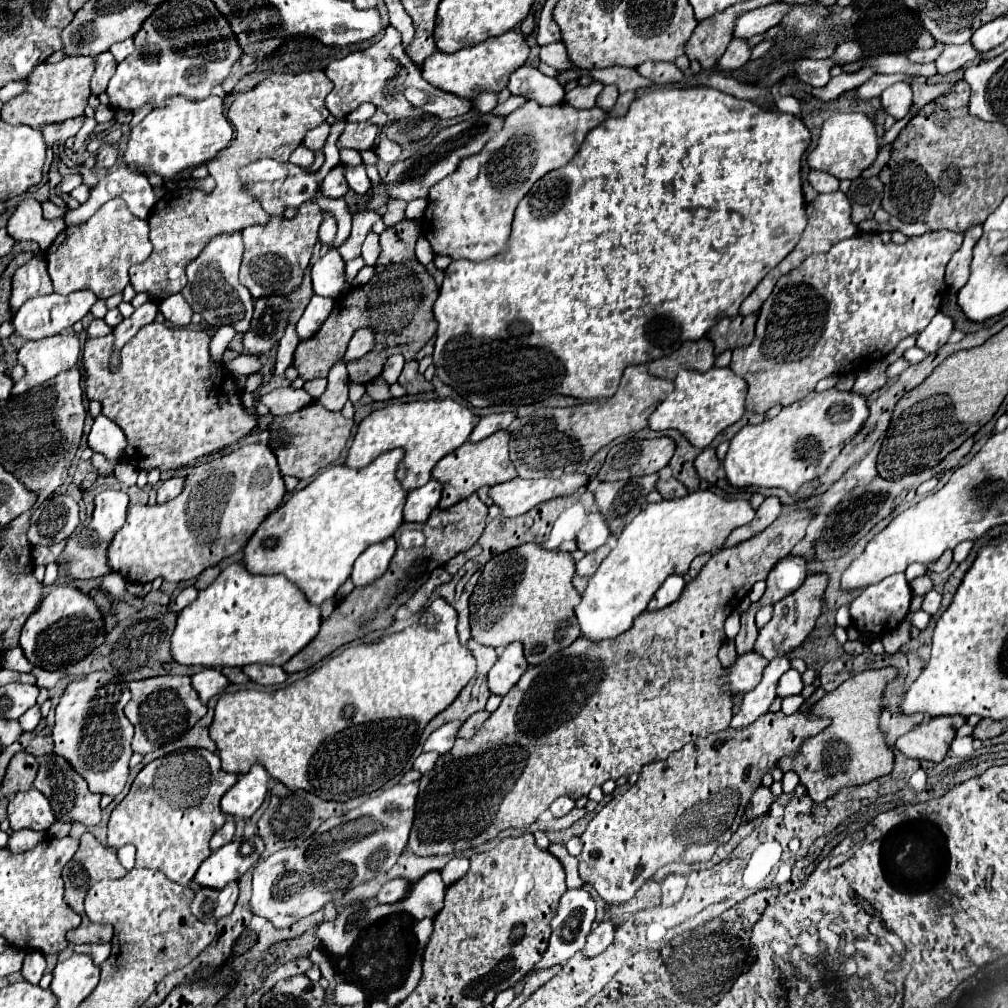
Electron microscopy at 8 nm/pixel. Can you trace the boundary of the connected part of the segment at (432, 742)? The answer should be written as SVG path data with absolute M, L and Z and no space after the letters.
M450 721L450 723L442 725L440 729L436 729L428 737L428 741L424 743L424 751L436 751L440 755L450 751L452 745L454 745L454 739L456 739L456 733L458 733L460 725L462 725L462 721Z

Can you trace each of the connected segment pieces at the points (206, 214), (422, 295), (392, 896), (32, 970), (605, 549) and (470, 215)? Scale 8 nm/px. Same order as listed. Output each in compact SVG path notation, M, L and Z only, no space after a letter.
M318 69L297 74L271 73L256 89L236 97L228 109L228 121L234 125L236 137L222 153L208 161L208 171L216 179L216 189L205 193L197 188L180 187L160 197L148 217L154 251L142 265L130 267L130 283L136 293L150 293L156 301L180 293L186 285L186 265L198 257L214 235L222 231L240 231L242 227L268 221L270 215L262 211L258 201L254 201L240 185L238 171L262 157L288 161L290 153L302 143L306 133L326 121L328 109L324 99L328 91L330 81L326 73Z
M410 219L388 227L380 235L382 253L376 263L376 275L364 287L354 287L344 297L336 299L336 305L320 331L312 339L298 345L292 365L304 381L326 377L336 363L344 361L348 341L360 327L370 327L376 331L376 347L360 361L346 361L352 383L370 383L376 379L382 373L384 361L394 353L402 353L406 361L412 361L424 343L434 337L436 319L432 315L432 305L438 297L438 287L426 267L418 263L414 255L414 245L420 235L420 223Z
M392 879L392 881L388 881L388 883L380 889L380 893L376 895L376 899L378 899L380 903L396 903L396 901L400 901L400 899L404 897L408 885L410 885L410 883L408 883L406 879Z
M28 951L24 957L24 965L22 965L22 975L26 981L30 981L32 985L38 985L42 973L44 973L46 961L44 955L40 951Z
M606 543L606 545L602 545L602 547L586 553L584 559L576 563L576 573L578 573L580 577L590 577L590 575L594 575L596 569L600 567L600 563L604 561L604 557L606 557L610 551L612 551L612 547Z
M634 91L622 93L610 113L600 107L574 109L568 103L542 107L534 101L526 101L512 111L506 117L504 129L494 135L478 155L462 159L454 175L448 175L442 183L430 187L422 231L434 253L468 261L486 261L498 255L508 243L514 211L530 187L548 171L566 165L594 127L608 117L626 115L634 97Z

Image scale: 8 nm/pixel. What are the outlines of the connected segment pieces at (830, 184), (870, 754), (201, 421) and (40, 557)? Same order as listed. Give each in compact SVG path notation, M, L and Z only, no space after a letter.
M810 171L808 183L816 189L816 193L834 193L840 189L840 181L824 171Z
M896 667L862 671L842 683L836 691L826 693L812 707L814 717L830 717L832 725L822 733L806 739L806 743L802 743L798 749L798 761L780 761L780 769L796 771L800 783L806 785L808 795L816 803L826 801L844 787L870 783L894 769L894 751L888 747L886 735L880 729L880 713L884 689L890 681L896 679L896 675Z
M150 323L146 327L142 327L120 351L120 365L116 371L110 371L110 357L112 357L112 347L114 347L114 335L106 335L106 337L94 337L88 339L84 343L84 369L86 369L86 397L90 401L100 401L102 403L102 415L106 415L108 419L112 419L116 425L120 425L120 429L126 435L128 441L128 451L124 453L124 457L128 461L132 461L130 465L138 471L152 471L152 469L160 469L164 471L172 471L172 469L180 469L192 461L196 461L202 455L210 455L214 451L224 449L226 445L238 441L240 437L246 437L250 431L254 431L258 427L256 415L252 411L248 411L242 405L242 395L240 389L236 387L236 379L232 377L232 373L220 363L220 365L212 365L210 361L210 335L206 331L192 331L192 329L184 329L184 327L166 327L166 325L158 325L158 323Z
M58 543L52 547L34 547L31 551L32 559L36 560L38 565L48 565L48 563L56 561L56 557L60 555L62 549L64 549L64 543Z

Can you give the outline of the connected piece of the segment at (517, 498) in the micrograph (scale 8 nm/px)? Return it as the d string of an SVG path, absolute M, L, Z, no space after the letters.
M570 473L562 475L558 479L554 477L542 477L542 479L512 479L502 485L490 487L492 501L502 509L504 517L518 517L538 503L544 503L548 499L560 497L560 495L572 495L582 485L586 485L584 473Z

